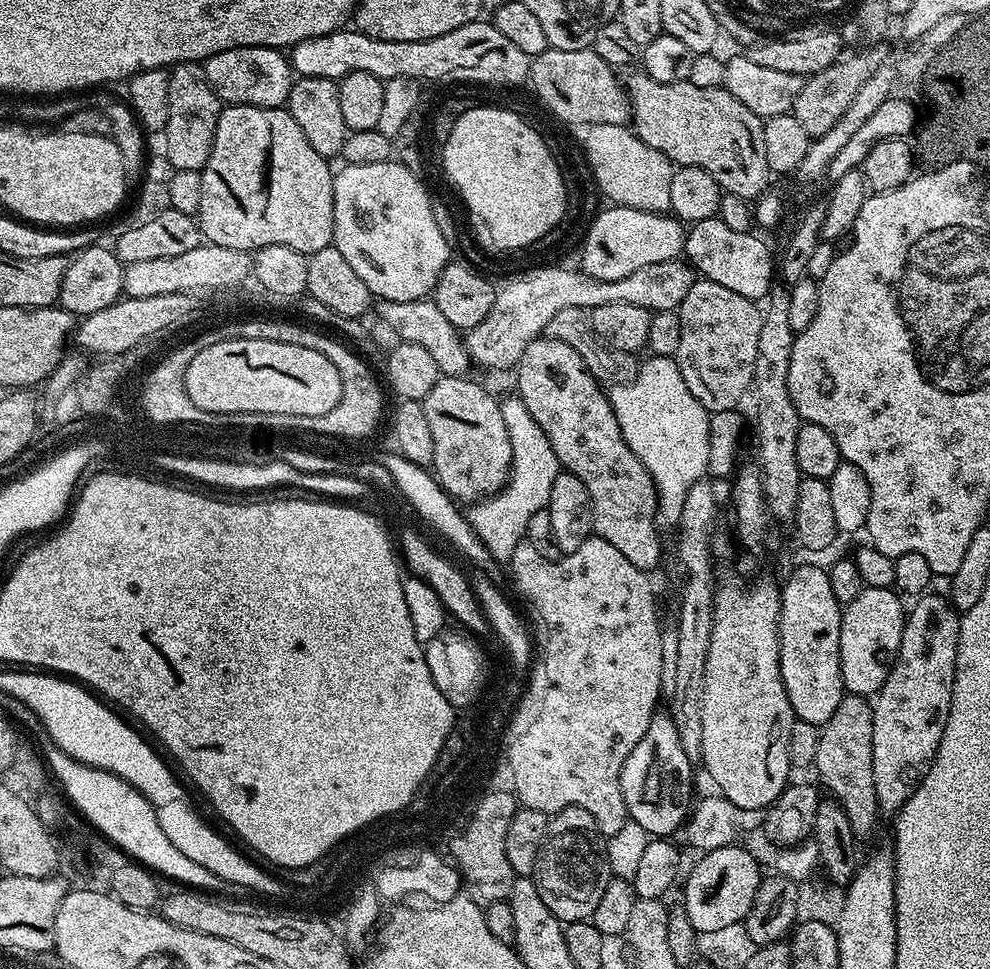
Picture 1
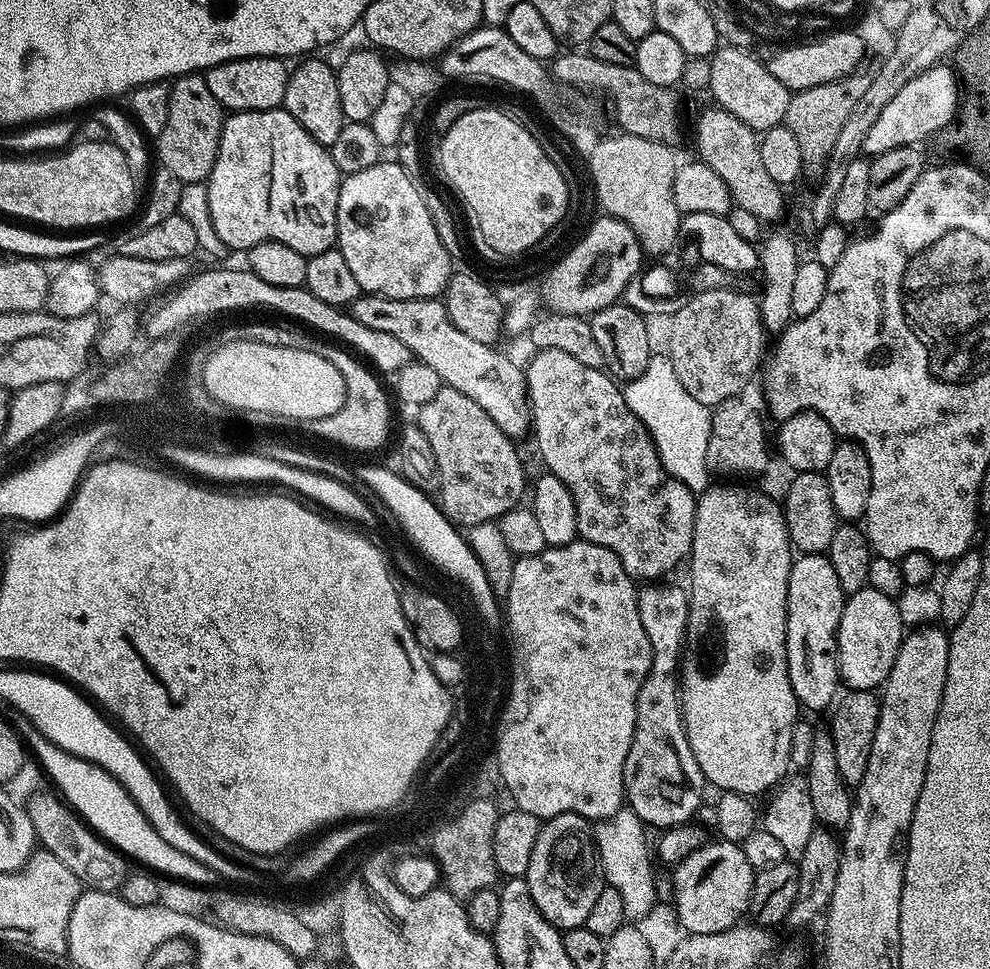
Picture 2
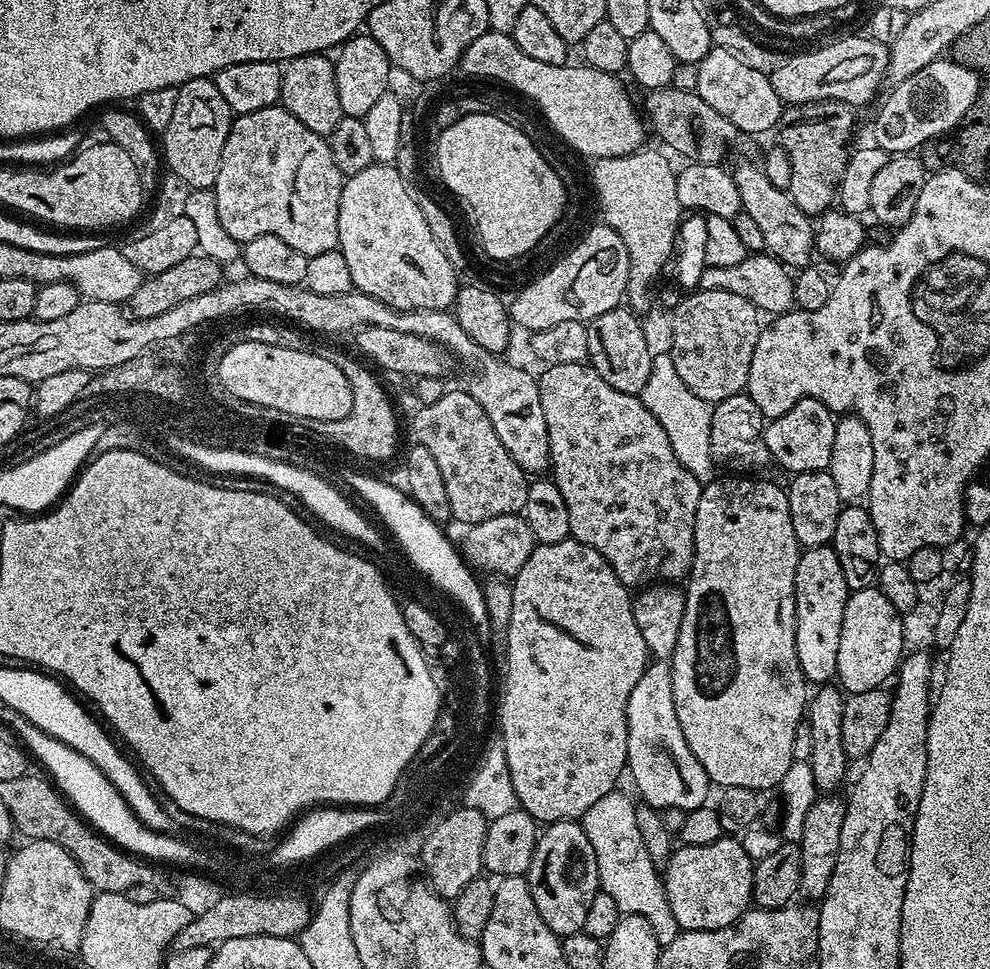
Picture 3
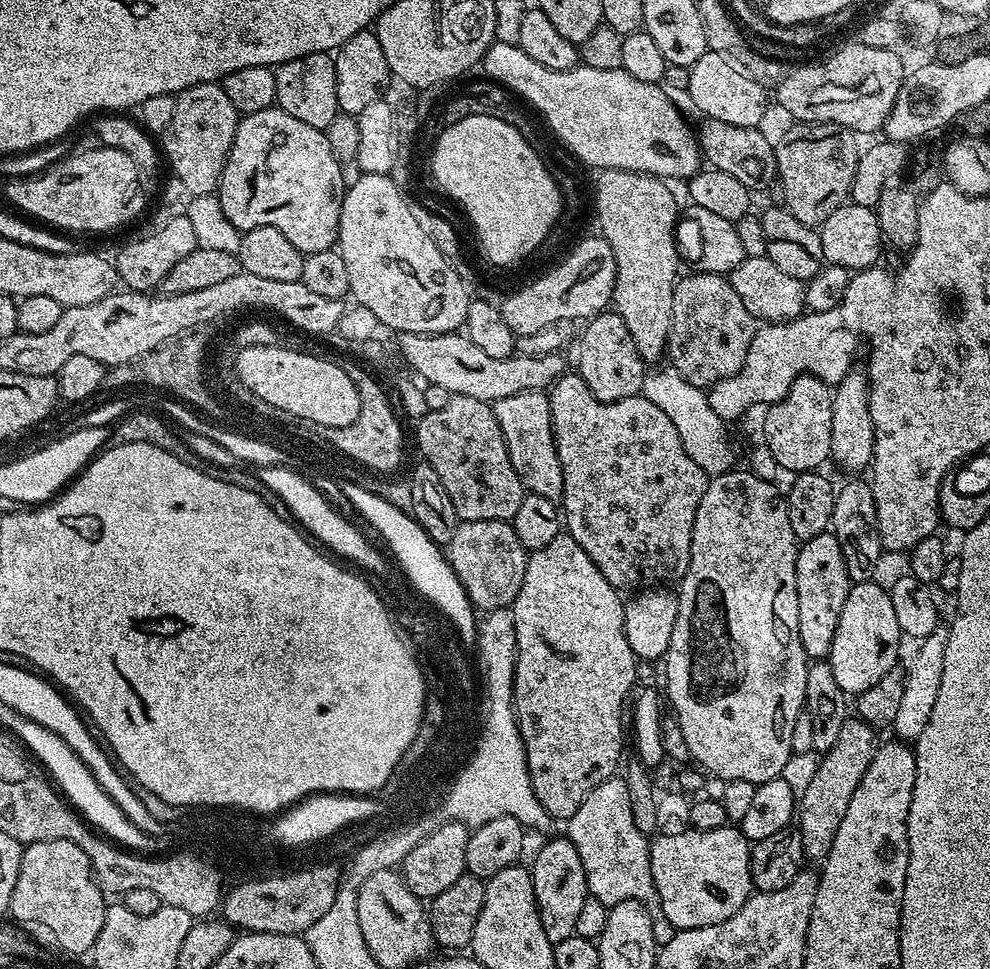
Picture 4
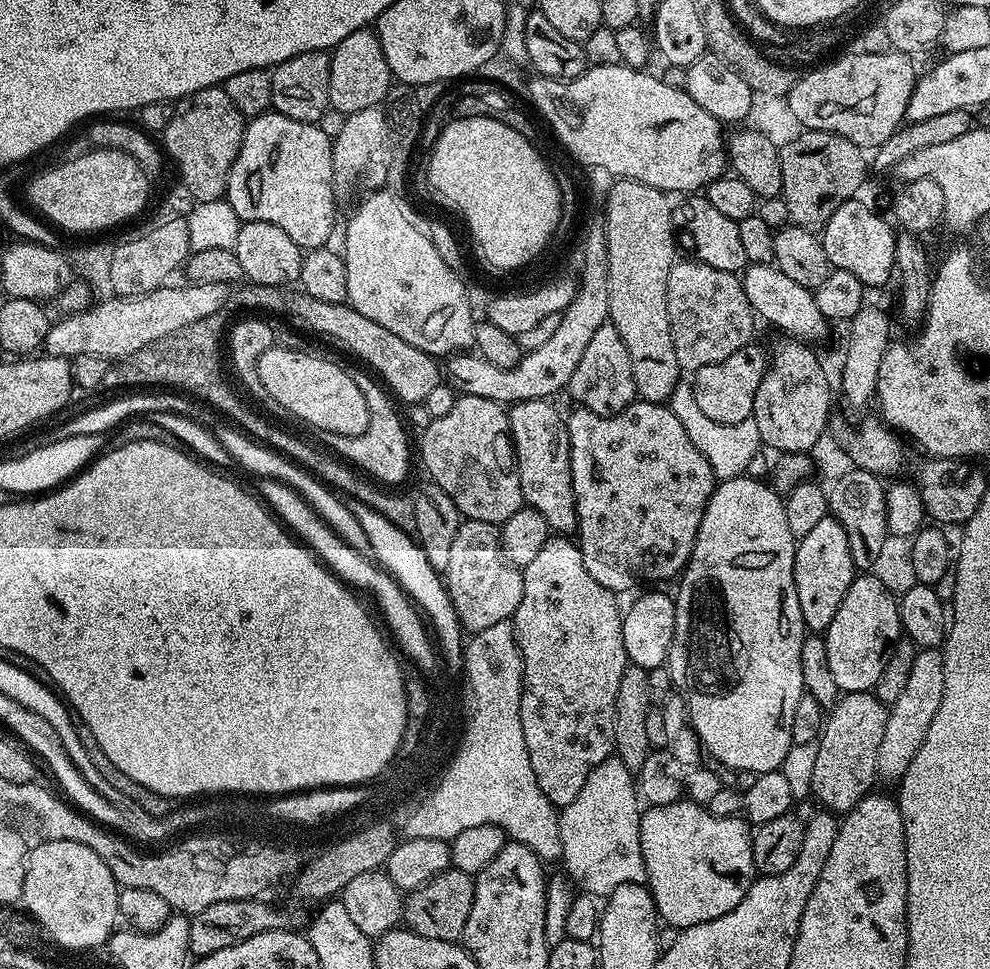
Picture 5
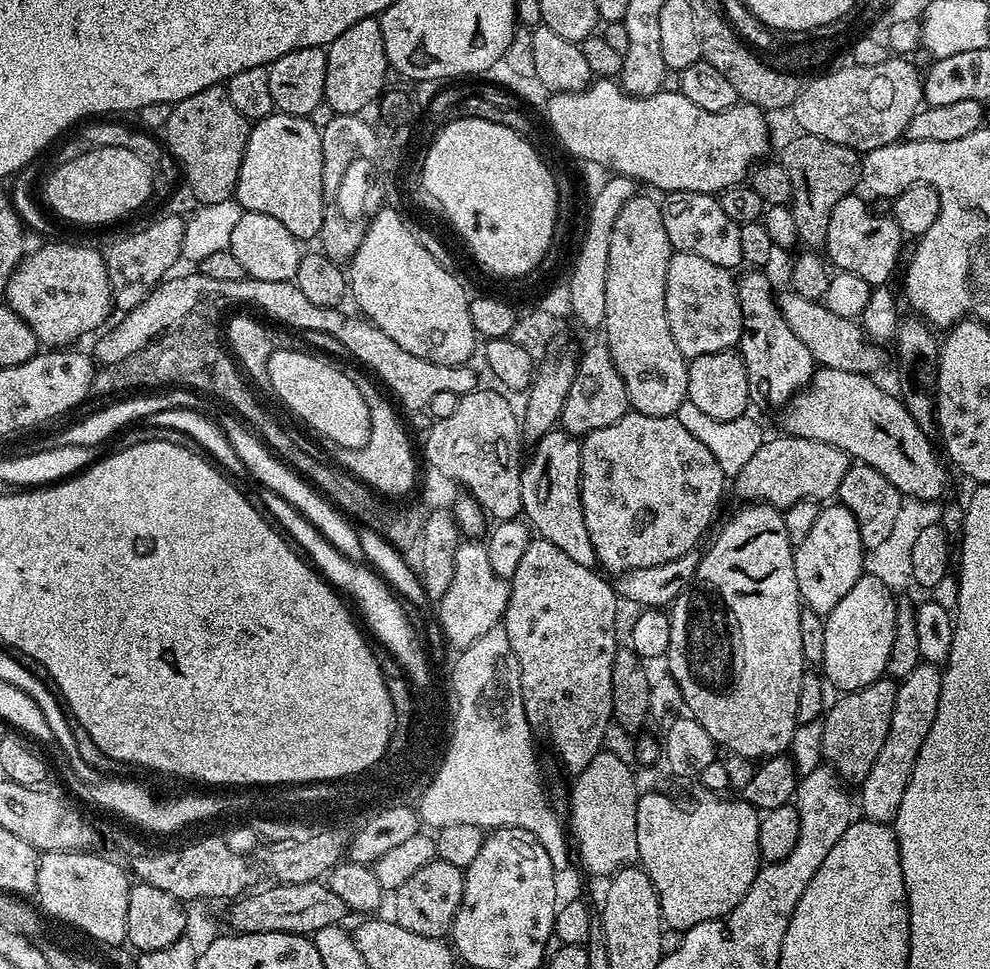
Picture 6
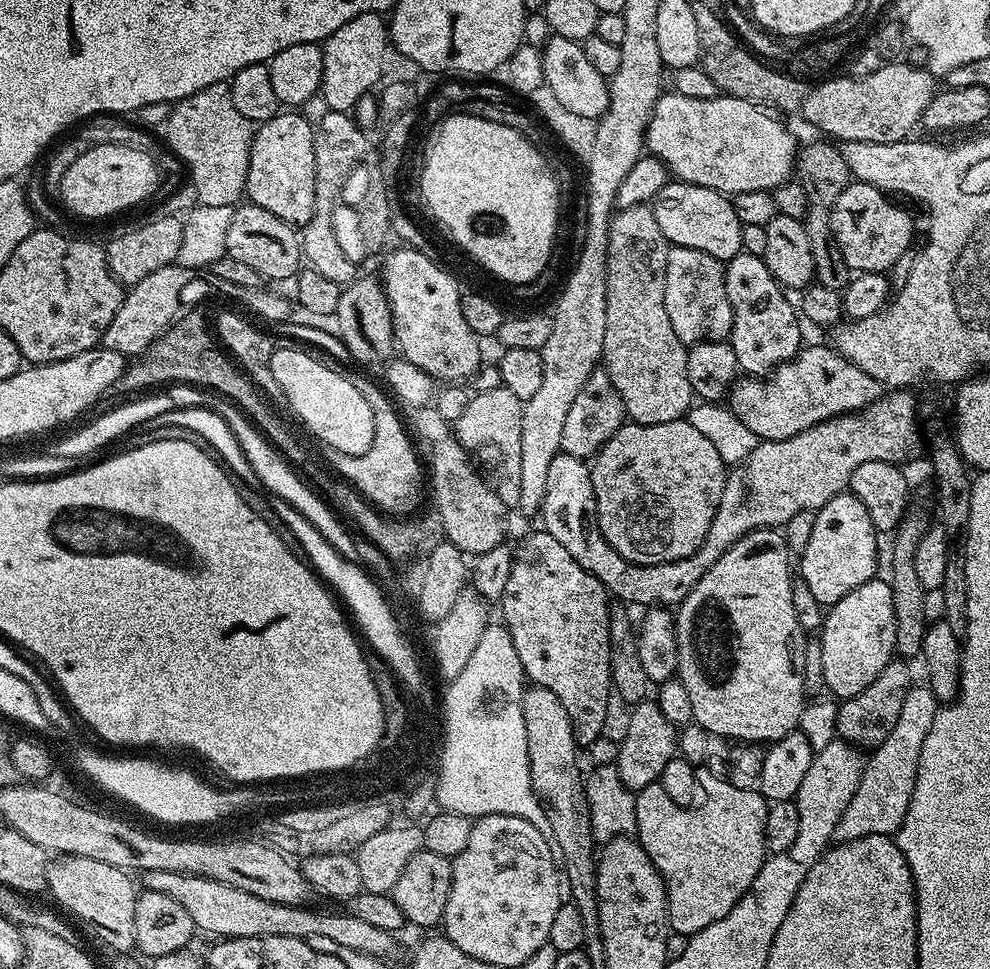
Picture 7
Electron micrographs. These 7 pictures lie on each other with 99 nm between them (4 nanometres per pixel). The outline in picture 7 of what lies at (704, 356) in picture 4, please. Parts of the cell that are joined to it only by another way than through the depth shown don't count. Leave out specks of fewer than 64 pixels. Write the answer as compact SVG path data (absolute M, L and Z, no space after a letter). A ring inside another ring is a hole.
M669 247L666 254L666 314L674 334L686 346L711 340L727 341L732 334L730 298L726 298L724 264L702 250Z

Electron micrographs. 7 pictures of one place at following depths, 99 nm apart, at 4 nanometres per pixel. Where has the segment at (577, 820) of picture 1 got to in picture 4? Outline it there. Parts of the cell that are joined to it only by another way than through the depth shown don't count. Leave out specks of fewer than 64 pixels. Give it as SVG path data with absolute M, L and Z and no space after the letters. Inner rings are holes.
M560 838L537 850L536 857L530 863L530 871L534 882L534 898L540 908L542 930L546 930L546 938L550 938L555 946L576 935L578 913L582 911L589 896L586 870L582 870L582 858L578 858L578 850L574 850L574 846L566 838Z

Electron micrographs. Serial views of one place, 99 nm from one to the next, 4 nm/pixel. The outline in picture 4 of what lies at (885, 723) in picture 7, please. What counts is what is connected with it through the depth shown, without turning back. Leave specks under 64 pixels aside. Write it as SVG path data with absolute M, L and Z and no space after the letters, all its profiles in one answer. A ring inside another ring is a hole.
M848 719L842 726L842 734L838 734L838 742L834 742L834 746L823 753L810 786L798 798L798 830L802 834L804 854L809 861L820 862L827 856L834 842L834 834L838 834L838 826L850 806L850 798L854 798L854 790L858 790L862 774L866 774L866 766L870 766L874 758L878 747L876 736L877 729L865 720Z

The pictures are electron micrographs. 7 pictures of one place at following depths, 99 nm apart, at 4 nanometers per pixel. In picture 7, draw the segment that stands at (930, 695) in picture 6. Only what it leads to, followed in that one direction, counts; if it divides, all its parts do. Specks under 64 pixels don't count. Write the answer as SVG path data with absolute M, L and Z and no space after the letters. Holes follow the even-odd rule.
M913 686L906 694L902 710L898 713L898 722L894 722L894 730L890 730L890 734L886 734L883 742L867 757L858 790L854 790L854 798L850 798L846 814L842 814L834 830L833 841L892 836L900 829L906 818L906 810L910 810L922 742L926 742L926 733L934 722L937 707L936 696L927 686Z

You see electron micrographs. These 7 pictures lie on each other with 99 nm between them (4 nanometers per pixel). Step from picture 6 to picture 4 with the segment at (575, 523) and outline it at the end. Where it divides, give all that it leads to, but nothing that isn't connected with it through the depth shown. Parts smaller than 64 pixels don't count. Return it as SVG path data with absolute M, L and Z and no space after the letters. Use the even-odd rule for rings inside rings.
M548 392L510 394L510 398L495 401L492 409L494 418L498 418L498 426L502 426L510 462L524 484L525 493L542 494L542 498L559 501L564 495L564 475L562 462L558 462L556 439L552 433Z

